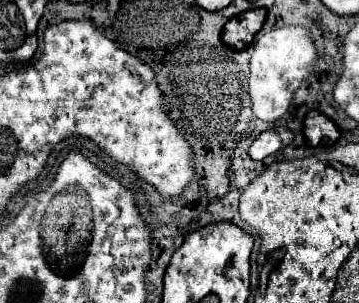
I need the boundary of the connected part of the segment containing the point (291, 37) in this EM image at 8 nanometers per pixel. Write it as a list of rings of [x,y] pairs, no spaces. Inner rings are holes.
[[[284,26],[262,34],[254,42],[254,54],[250,60],[250,102],[256,118],[274,122],[282,118],[292,102],[292,96],[300,82],[308,76],[316,62],[316,48],[306,28]],[[290,54],[290,56],[288,56]]]

